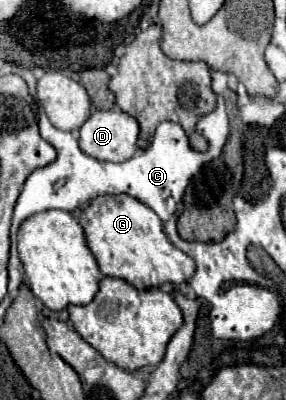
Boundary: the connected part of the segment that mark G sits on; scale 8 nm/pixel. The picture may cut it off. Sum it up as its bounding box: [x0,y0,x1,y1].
[80,197,196,291]

